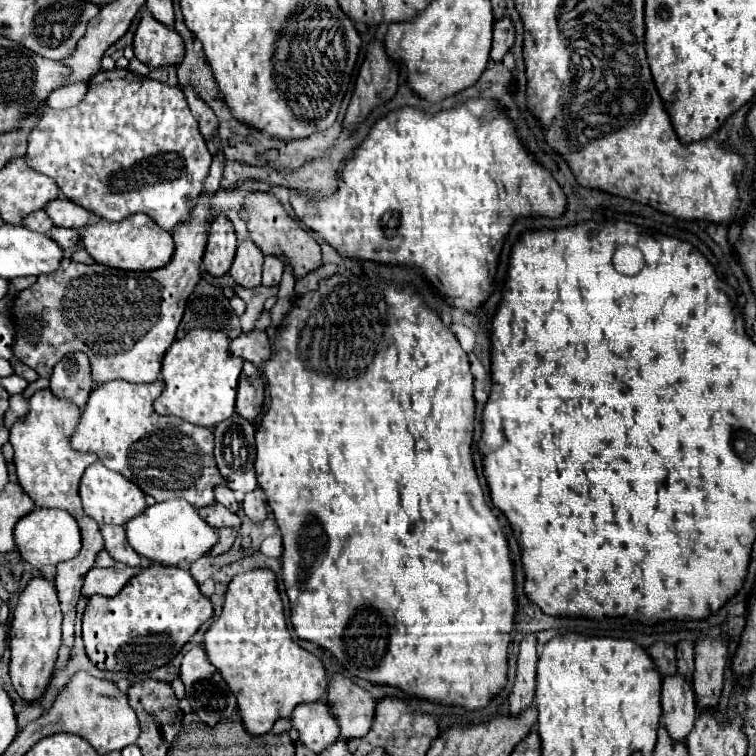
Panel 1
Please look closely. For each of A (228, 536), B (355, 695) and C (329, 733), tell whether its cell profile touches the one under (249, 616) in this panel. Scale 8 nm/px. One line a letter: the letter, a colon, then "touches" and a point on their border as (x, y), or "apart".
A: apart
B: touches (327, 688)
C: touches (304, 703)

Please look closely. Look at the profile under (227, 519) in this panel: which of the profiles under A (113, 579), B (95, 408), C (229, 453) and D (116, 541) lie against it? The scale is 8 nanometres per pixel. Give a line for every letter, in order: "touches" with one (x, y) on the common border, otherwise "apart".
A: apart
B: touches (206, 506)
C: apart
D: apart

